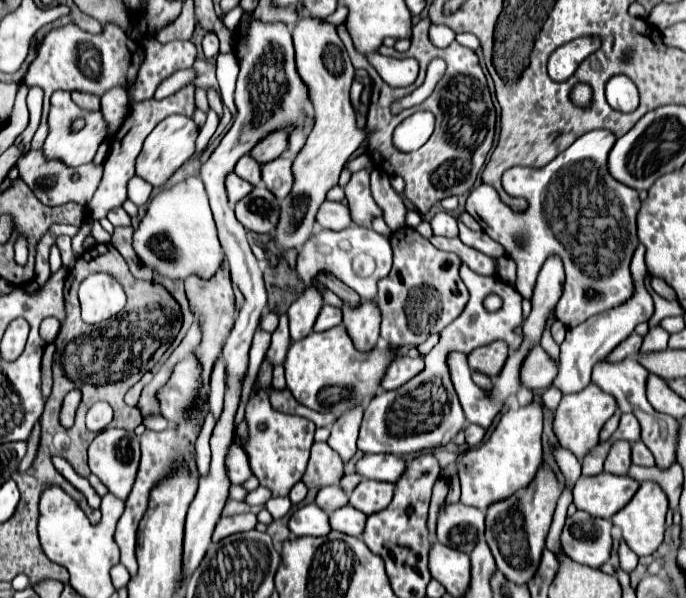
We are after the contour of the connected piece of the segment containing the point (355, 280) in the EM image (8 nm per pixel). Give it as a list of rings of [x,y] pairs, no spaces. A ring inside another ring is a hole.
[[[356,224],[340,232],[316,230],[314,236],[300,248],[300,254],[298,254],[298,276],[306,286],[310,286],[310,280],[318,272],[332,272],[346,286],[358,292],[362,300],[376,298],[376,284],[378,280],[388,276],[390,268],[392,268],[392,246],[388,236]]]

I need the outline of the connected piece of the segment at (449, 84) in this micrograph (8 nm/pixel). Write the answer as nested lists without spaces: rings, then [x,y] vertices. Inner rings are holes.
[[[429,17],[420,20],[414,26],[414,34],[412,34],[412,46],[408,52],[398,54],[394,48],[386,48],[380,46],[378,52],[384,56],[392,56],[392,58],[416,58],[420,64],[420,76],[416,78],[416,82],[412,86],[406,88],[392,88],[388,86],[380,74],[376,72],[376,68],[368,62],[368,58],[362,52],[356,52],[352,38],[346,29],[344,23],[337,26],[337,31],[342,40],[352,65],[354,68],[363,68],[370,70],[370,78],[374,80],[374,90],[372,90],[372,102],[370,102],[370,110],[368,110],[368,128],[370,128],[370,156],[374,160],[374,164],[378,166],[380,160],[380,168],[386,170],[388,174],[396,174],[402,176],[406,180],[406,190],[404,196],[416,206],[416,210],[420,214],[428,214],[430,208],[434,204],[438,204],[440,200],[448,198],[448,196],[460,196],[470,192],[484,160],[486,154],[492,148],[492,140],[494,140],[494,124],[496,124],[496,114],[494,114],[494,104],[490,98],[490,90],[488,90],[488,82],[486,76],[480,68],[480,60],[476,56],[474,50],[460,46],[458,42],[452,42],[448,48],[440,50],[436,46],[432,46],[428,37],[428,30],[431,25]],[[432,58],[442,58],[448,64],[446,76],[440,80],[440,84],[436,86],[434,94],[422,102],[416,108],[408,108],[402,110],[400,114],[392,114],[390,106],[400,100],[402,96],[410,94],[414,88],[420,86],[420,82],[424,82],[424,74],[426,74],[426,66],[428,60]],[[418,110],[430,110],[436,116],[436,128],[434,134],[430,136],[430,140],[414,150],[414,152],[400,152],[398,148],[394,148],[392,144],[392,132],[394,128],[408,118],[410,114],[418,112]]]

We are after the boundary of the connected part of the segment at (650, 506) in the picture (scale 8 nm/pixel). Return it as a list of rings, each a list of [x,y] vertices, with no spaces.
[[[642,482],[638,492],[634,494],[634,498],[612,520],[616,526],[622,528],[622,536],[626,540],[626,544],[638,556],[648,556],[662,544],[666,512],[668,512],[668,500],[664,496],[664,490],[656,482]]]

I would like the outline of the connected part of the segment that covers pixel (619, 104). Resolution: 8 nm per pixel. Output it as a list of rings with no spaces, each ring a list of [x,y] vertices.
[[[618,74],[618,76],[610,78],[606,84],[606,100],[614,110],[632,112],[634,104],[638,104],[638,88],[628,76]]]

